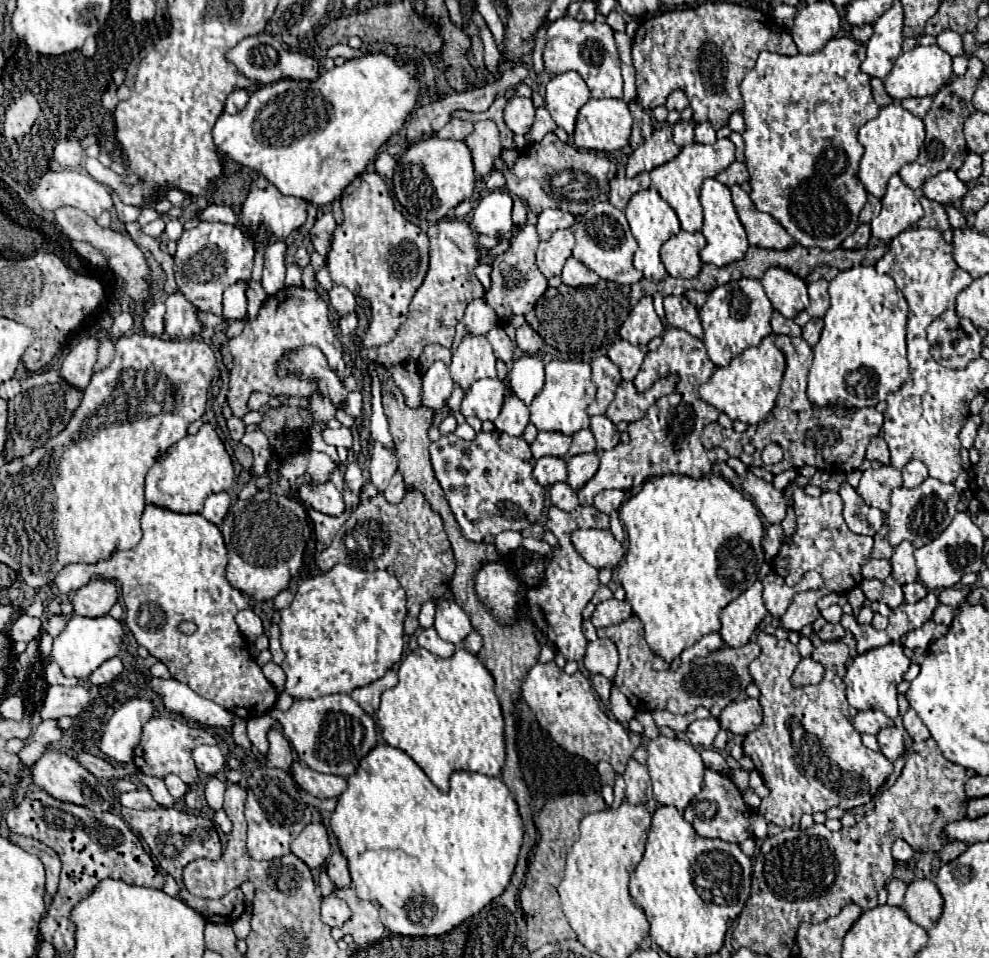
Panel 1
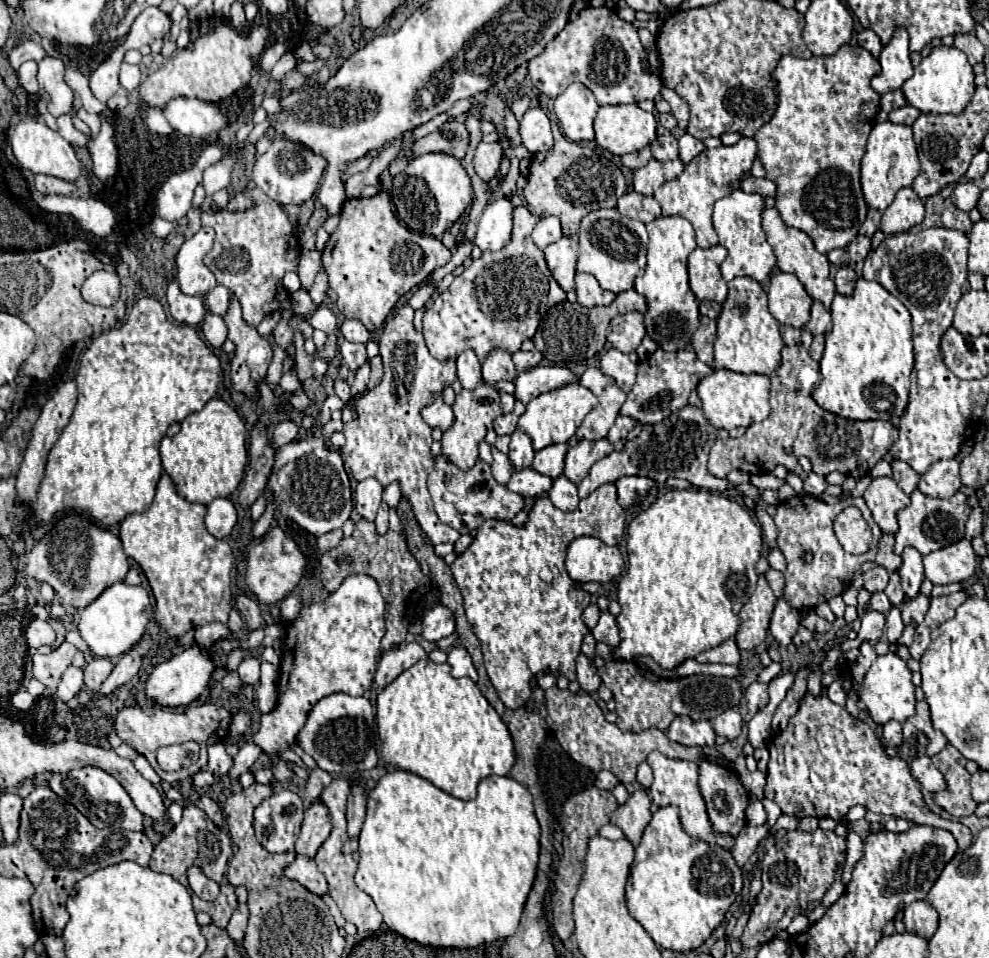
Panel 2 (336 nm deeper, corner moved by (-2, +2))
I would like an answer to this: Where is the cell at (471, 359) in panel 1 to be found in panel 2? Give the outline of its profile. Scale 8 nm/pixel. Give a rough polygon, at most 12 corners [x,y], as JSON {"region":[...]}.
{"region":[[481,381],[457,395],[441,453],[459,469],[501,415],[499,393]]}

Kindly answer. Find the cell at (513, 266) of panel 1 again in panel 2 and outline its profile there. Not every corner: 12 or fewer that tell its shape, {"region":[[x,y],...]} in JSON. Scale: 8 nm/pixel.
{"region":[[537,217],[485,251],[423,315],[433,357],[515,353],[565,301]]}

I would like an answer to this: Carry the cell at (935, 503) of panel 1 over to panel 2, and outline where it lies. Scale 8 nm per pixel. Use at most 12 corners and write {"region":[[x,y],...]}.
{"region":[[913,491],[899,511],[895,553],[921,555],[963,539],[965,493],[931,499]]}

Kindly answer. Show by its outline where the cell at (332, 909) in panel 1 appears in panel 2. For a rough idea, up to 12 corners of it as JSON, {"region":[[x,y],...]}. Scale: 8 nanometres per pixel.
{"region":[[297,855],[285,877],[315,895],[327,893],[327,881],[311,857]]}

